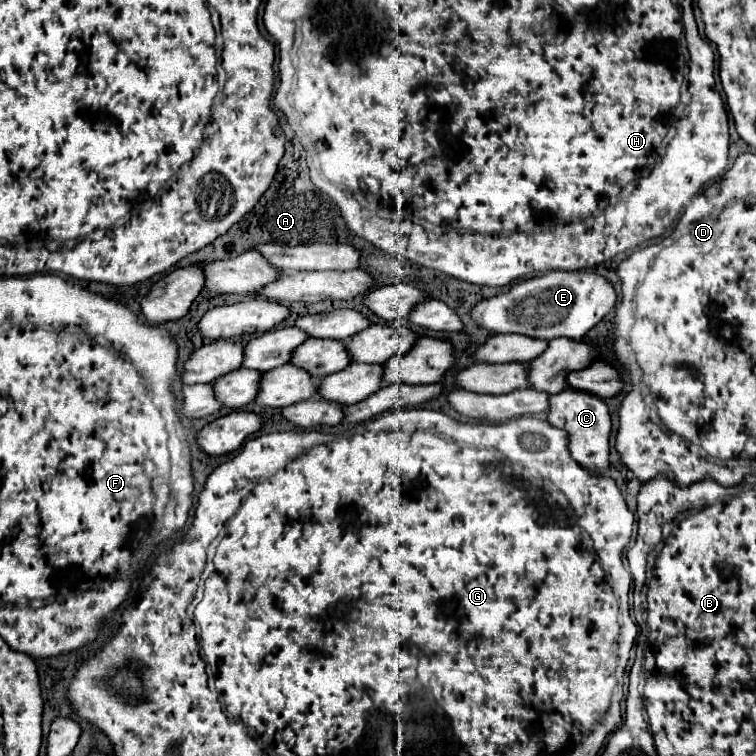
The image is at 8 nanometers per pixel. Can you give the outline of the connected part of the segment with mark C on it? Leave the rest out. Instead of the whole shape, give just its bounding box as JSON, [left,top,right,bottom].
[547,389,611,473]

